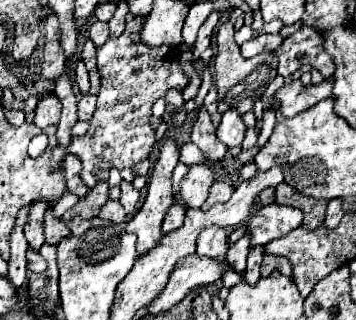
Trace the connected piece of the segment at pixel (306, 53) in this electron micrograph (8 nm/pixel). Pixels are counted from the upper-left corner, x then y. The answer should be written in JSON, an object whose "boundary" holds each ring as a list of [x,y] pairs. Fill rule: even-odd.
{"boundary":[[[303,26],[293,36],[285,38],[285,42],[275,50],[275,56],[279,58],[279,74],[283,78],[297,72],[301,66],[311,64],[317,68],[323,78],[331,78],[335,72],[333,58],[323,48],[323,36],[321,30]]]}

